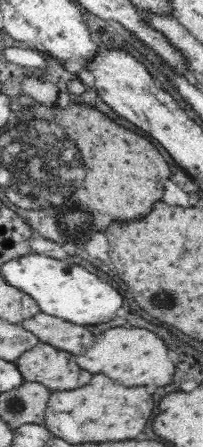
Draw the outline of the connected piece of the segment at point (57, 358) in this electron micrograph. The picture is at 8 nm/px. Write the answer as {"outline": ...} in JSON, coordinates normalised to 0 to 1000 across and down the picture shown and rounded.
{"outline":[[[182,770],[84,805],[84,823],[143,855],[202,855],[251,872],[340,872],[438,859],[438,832],[379,819],[379,801],[241,770]]]}

